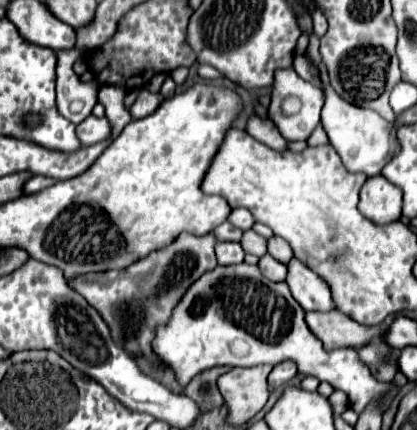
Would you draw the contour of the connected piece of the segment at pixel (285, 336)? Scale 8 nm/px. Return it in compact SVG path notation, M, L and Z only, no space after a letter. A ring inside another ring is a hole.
M240 263L240 265L228 265L228 267L216 267L216 269L212 269L212 271L208 271L208 273L204 273L188 291L186 291L186 295L182 297L182 301L176 305L176 309L172 311L172 317L170 317L170 321L166 323L166 325L162 325L162 327L158 327L158 331L156 331L156 337L154 337L154 341L152 341L152 347L154 347L154 351L172 367L172 371L174 371L174 377L176 377L176 381L178 381L178 385L182 387L182 389L186 389L186 385L190 383L190 379L194 377L194 375L198 375L198 373L202 373L204 369L210 369L210 367L216 367L216 365L228 365L228 367L252 367L252 365L262 365L262 363L268 363L268 365L276 365L276 363L282 363L282 361L286 361L286 359L290 359L290 361L294 361L296 365L298 365L298 371L300 373L306 373L306 375L312 375L312 377L318 377L320 381L328 381L334 389L340 389L340 391L344 391L346 395L348 395L348 399L350 399L350 409L354 409L356 413L362 413L364 411L364 407L372 401L372 397L376 397L376 395L380 395L380 393L384 393L386 391L386 407L388 407L388 403L390 403L390 399L394 397L394 393L398 391L398 389L394 389L390 383L380 383L380 381L374 381L374 377L372 377L372 373L370 373L370 369L364 365L364 363L360 363L358 361L358 353L354 351L354 349L338 349L338 351L324 351L324 347L322 347L322 343L320 343L320 339L308 329L308 325L306 325L306 321L304 321L304 309L298 305L298 301L292 297L292 293L290 293L290 289L288 289L288 285L286 283L274 283L274 281L266 281L266 277L260 273L260 269L256 267L256 265L246 265L246 263Z

